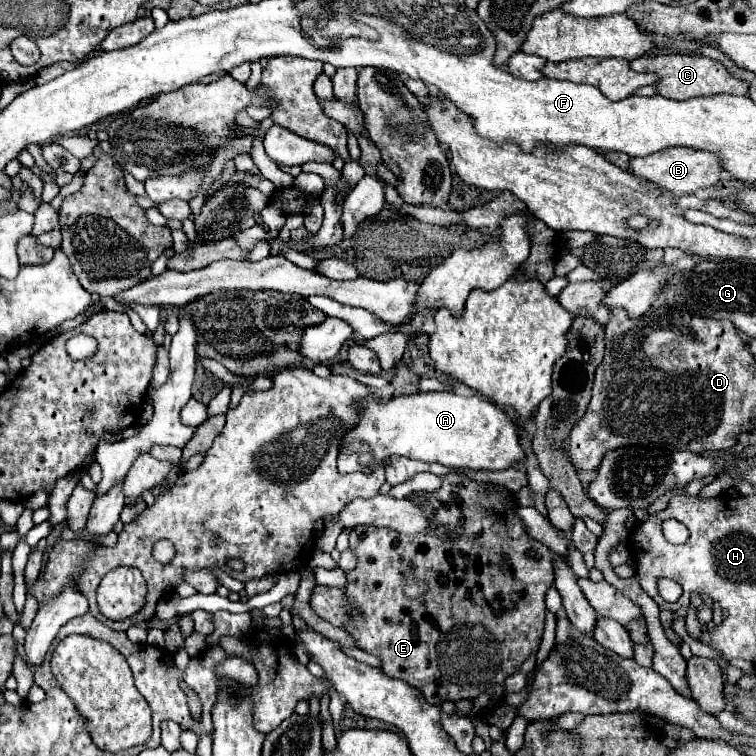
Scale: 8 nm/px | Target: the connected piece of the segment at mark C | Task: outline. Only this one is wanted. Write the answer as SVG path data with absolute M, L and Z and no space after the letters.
M660 53L660 55L642 55L634 61L630 61L630 67L634 71L646 71L646 73L656 73L660 77L658 93L668 99L684 101L692 97L706 97L706 95L718 95L718 93L728 93L728 95L746 95L748 93L748 83L742 79L734 77L720 61L696 55L696 53Z

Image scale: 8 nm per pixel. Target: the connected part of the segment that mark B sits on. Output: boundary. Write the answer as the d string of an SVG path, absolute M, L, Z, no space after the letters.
M670 147L662 149L658 153L652 153L648 157L634 157L630 159L630 173L644 177L656 185L660 185L666 191L672 191L674 195L688 195L696 189L716 185L720 181L722 173L722 159L714 151L702 151L692 147Z

